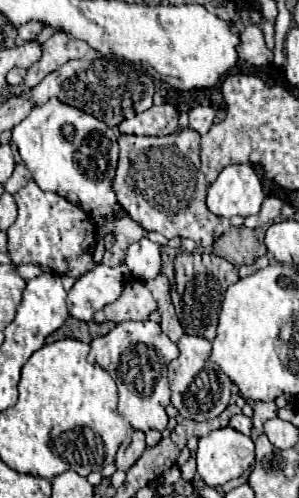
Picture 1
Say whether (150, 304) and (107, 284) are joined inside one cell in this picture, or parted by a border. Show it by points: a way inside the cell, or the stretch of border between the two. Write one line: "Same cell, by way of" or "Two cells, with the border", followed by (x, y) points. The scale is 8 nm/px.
Two cells, with the border (93, 321), (93, 316), (99, 310), (102, 310), (119, 298), (122, 287), (124, 287), (129, 279)

